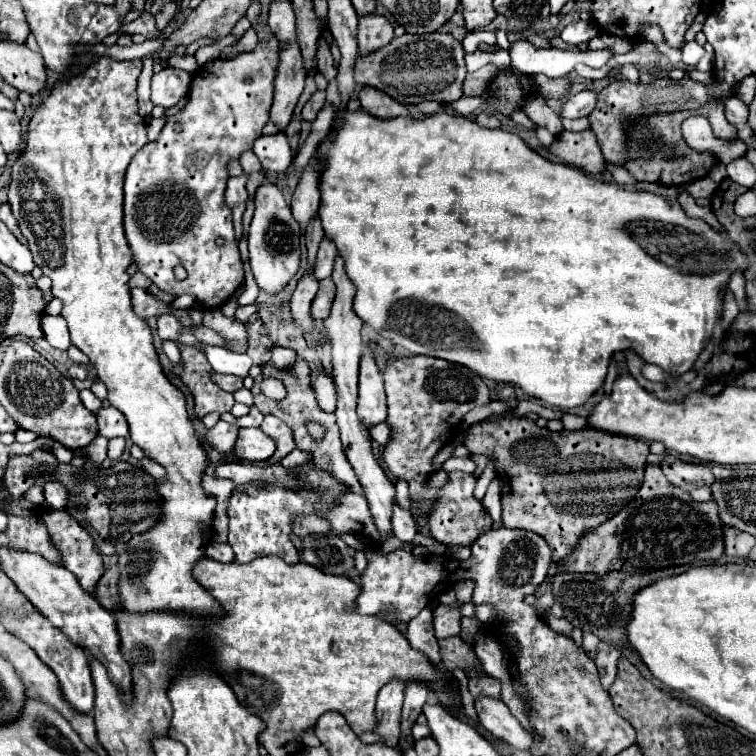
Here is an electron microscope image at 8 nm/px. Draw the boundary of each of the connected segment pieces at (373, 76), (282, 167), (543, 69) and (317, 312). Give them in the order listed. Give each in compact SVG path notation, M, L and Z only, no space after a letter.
M426 33L426 35L402 35L392 39L390 45L382 47L370 57L358 57L354 75L360 87L374 87L402 105L412 105L422 99L450 105L462 97L462 83L466 77L464 47L448 33Z
M276 133L270 137L262 135L254 143L254 153L264 167L264 173L284 173L294 159L294 151L290 149L290 143L284 133Z
M518 41L510 49L510 57L512 57L512 69L522 75L544 73L546 77L564 77L578 63L586 63L590 67L602 67L612 57L612 51L610 49L562 51L556 47L536 49L528 41Z
M328 277L328 279L322 279L320 281L320 289L312 301L312 315L316 319L326 319L330 315L330 307L332 307L332 301L334 301L334 295L336 295L336 285L334 281Z

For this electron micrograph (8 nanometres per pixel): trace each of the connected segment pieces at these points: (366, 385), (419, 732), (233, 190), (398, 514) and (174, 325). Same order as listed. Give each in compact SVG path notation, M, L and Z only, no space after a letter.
M366 347L360 363L360 383L358 383L358 417L366 431L374 425L386 421L386 393L384 379L376 367L376 361Z
M424 715L418 717L418 721L416 721L414 727L412 727L412 733L414 733L414 739L416 739L416 741L430 737L430 729L428 729L428 725L426 725L426 717L424 717Z
M246 175L240 177L230 177L228 187L226 187L226 205L232 209L234 215L234 233L236 239L242 239L242 215L246 209L248 201L248 191L246 191Z
M392 499L392 531L404 543L410 543L414 539L414 535L416 535L412 511L410 509L402 509L396 503L396 499Z
M172 315L158 317L158 335L162 339L176 341L176 333L180 333L180 329L182 329L182 323L178 319L174 319Z

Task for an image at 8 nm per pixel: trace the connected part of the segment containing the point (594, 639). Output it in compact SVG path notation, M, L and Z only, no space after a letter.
M590 632L583 633L582 646L584 647L584 650L586 651L587 655L592 660L595 659L596 651L599 643L600 643L599 638L593 633L590 633Z

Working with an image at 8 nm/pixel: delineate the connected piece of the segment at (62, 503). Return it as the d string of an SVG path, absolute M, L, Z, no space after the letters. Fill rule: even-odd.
M58 481L46 483L44 485L44 493L46 493L46 503L50 509L66 509L68 503L68 495L66 495L66 487Z

